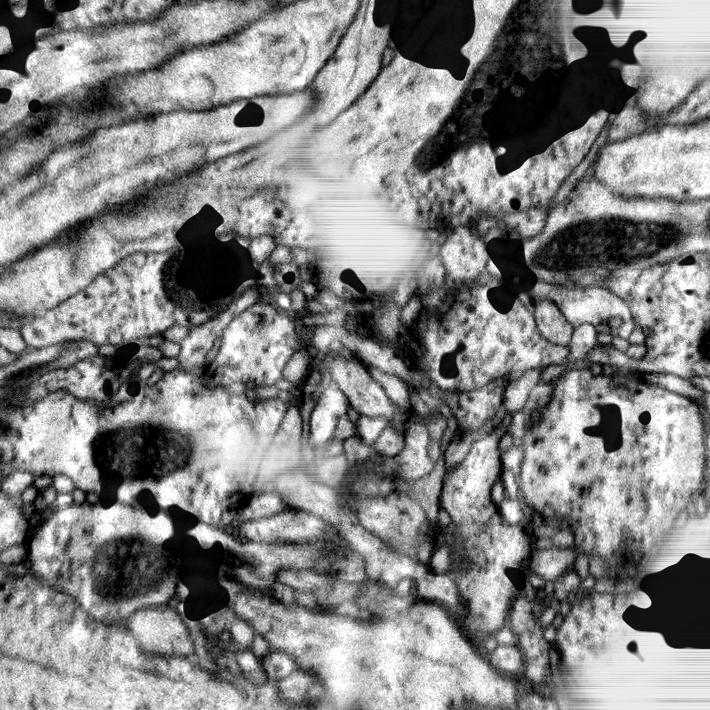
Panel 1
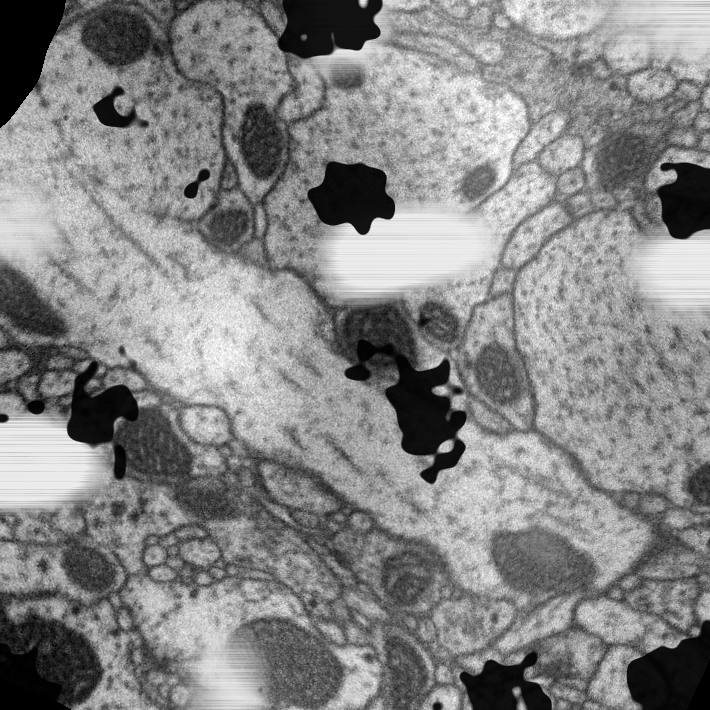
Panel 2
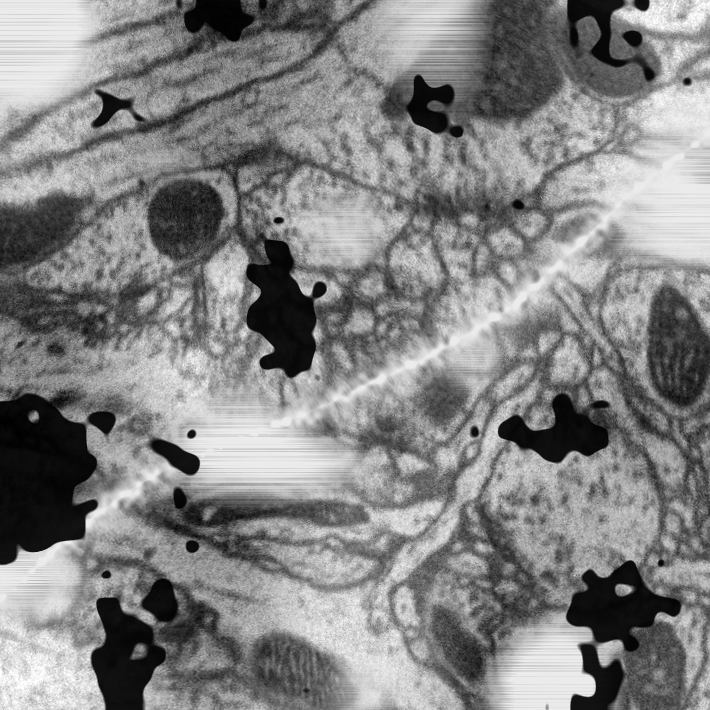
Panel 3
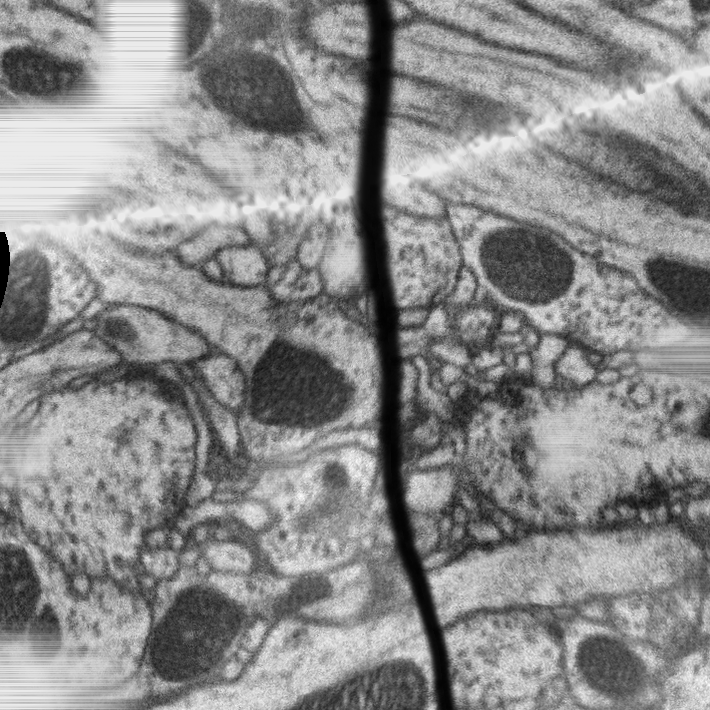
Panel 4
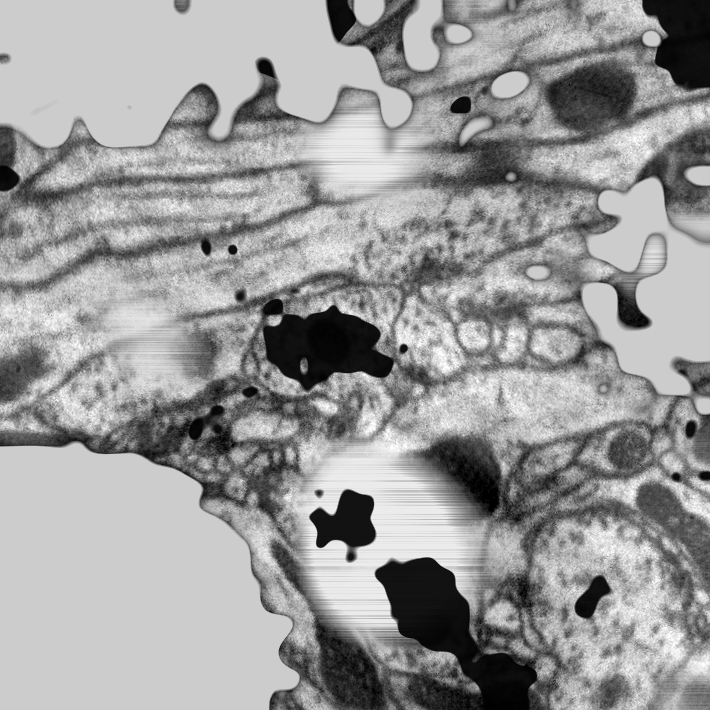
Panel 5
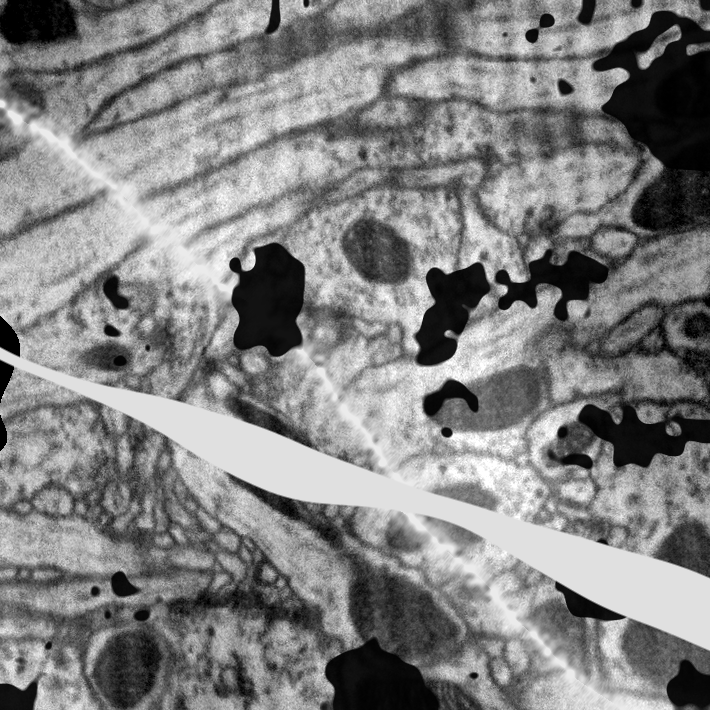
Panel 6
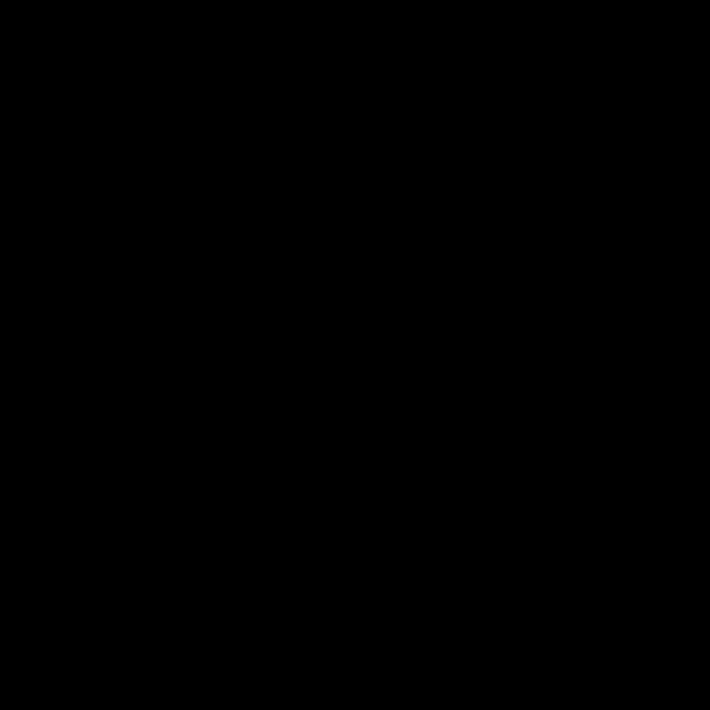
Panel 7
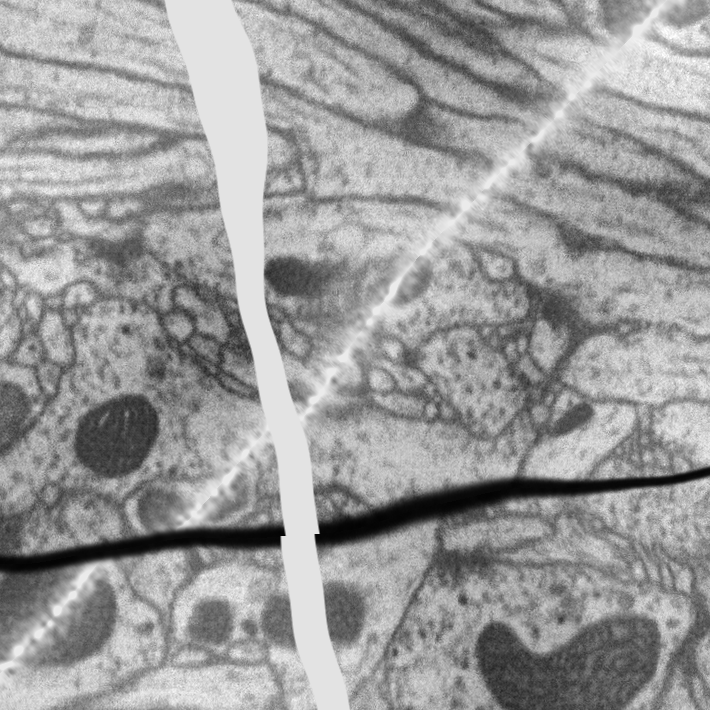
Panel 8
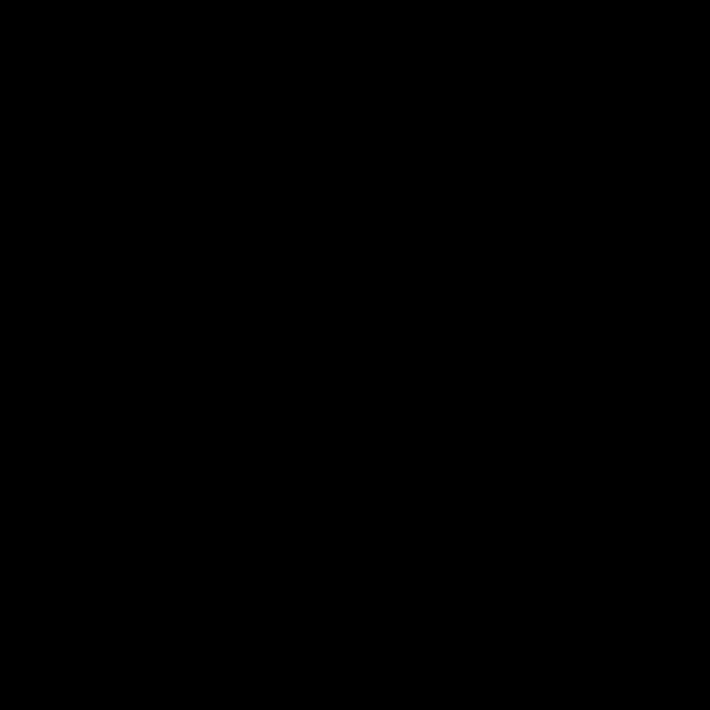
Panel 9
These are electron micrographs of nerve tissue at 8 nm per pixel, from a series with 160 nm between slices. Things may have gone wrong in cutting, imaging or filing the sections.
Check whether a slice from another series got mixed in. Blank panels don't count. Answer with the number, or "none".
2

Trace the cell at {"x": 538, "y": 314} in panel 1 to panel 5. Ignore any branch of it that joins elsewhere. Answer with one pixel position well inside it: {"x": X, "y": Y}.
{"x": 553, "y": 346}

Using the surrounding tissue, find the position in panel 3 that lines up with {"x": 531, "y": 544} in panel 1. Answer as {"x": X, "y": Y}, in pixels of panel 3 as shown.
{"x": 481, "y": 550}

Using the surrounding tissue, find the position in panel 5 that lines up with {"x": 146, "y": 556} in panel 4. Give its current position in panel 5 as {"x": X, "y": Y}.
{"x": 567, "y": 663}

